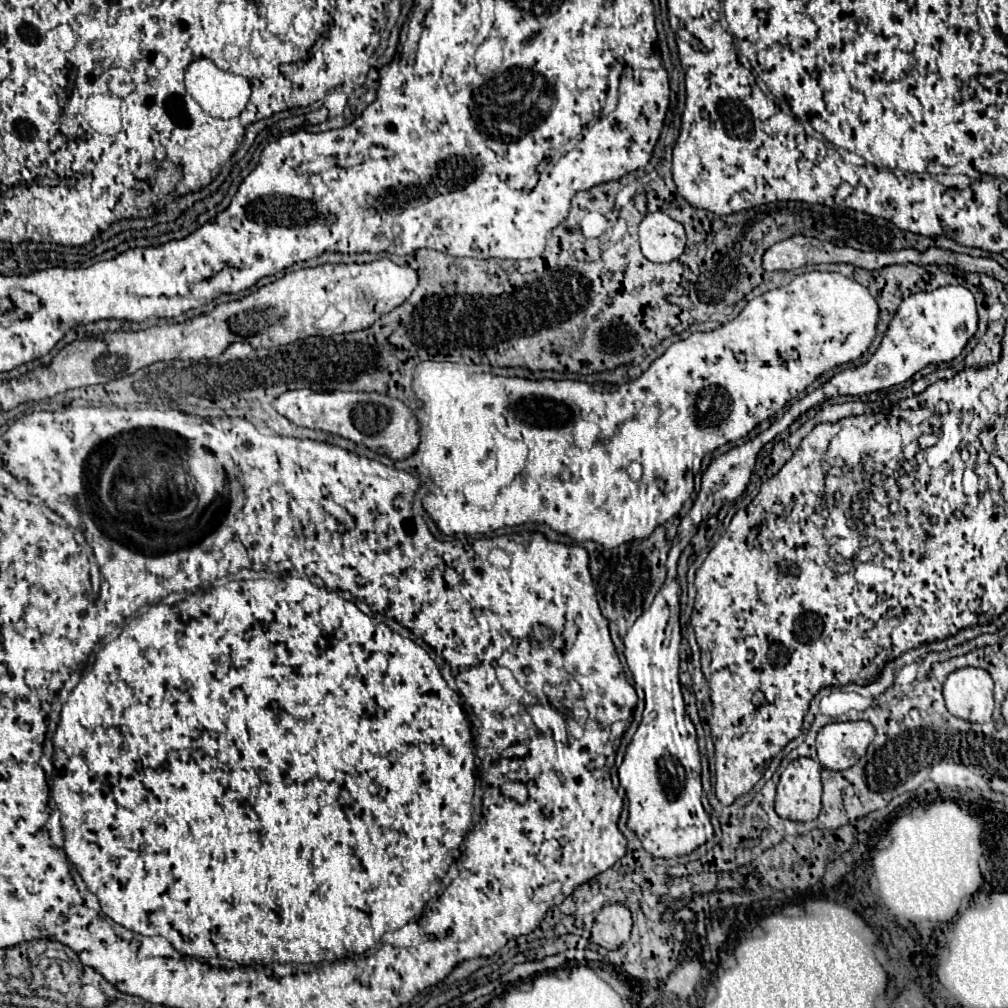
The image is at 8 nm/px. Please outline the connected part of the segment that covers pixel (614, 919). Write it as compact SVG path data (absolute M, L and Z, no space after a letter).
M620 902L606 904L592 926L592 940L598 946L614 950L630 938L630 930L632 930L630 910Z

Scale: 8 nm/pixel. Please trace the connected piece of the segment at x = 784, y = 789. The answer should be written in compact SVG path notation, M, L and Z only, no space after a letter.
M796 758L786 766L776 794L776 814L780 818L808 822L820 814L820 770L820 764L812 758Z

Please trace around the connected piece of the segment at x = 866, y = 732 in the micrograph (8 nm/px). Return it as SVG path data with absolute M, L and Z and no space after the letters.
M866 720L830 722L820 728L816 738L818 762L828 770L846 770L866 754L874 734L874 726Z

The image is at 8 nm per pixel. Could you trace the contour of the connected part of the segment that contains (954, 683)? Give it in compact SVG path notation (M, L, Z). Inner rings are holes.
M984 668L954 670L944 682L946 708L970 722L988 722L994 712L994 682Z

